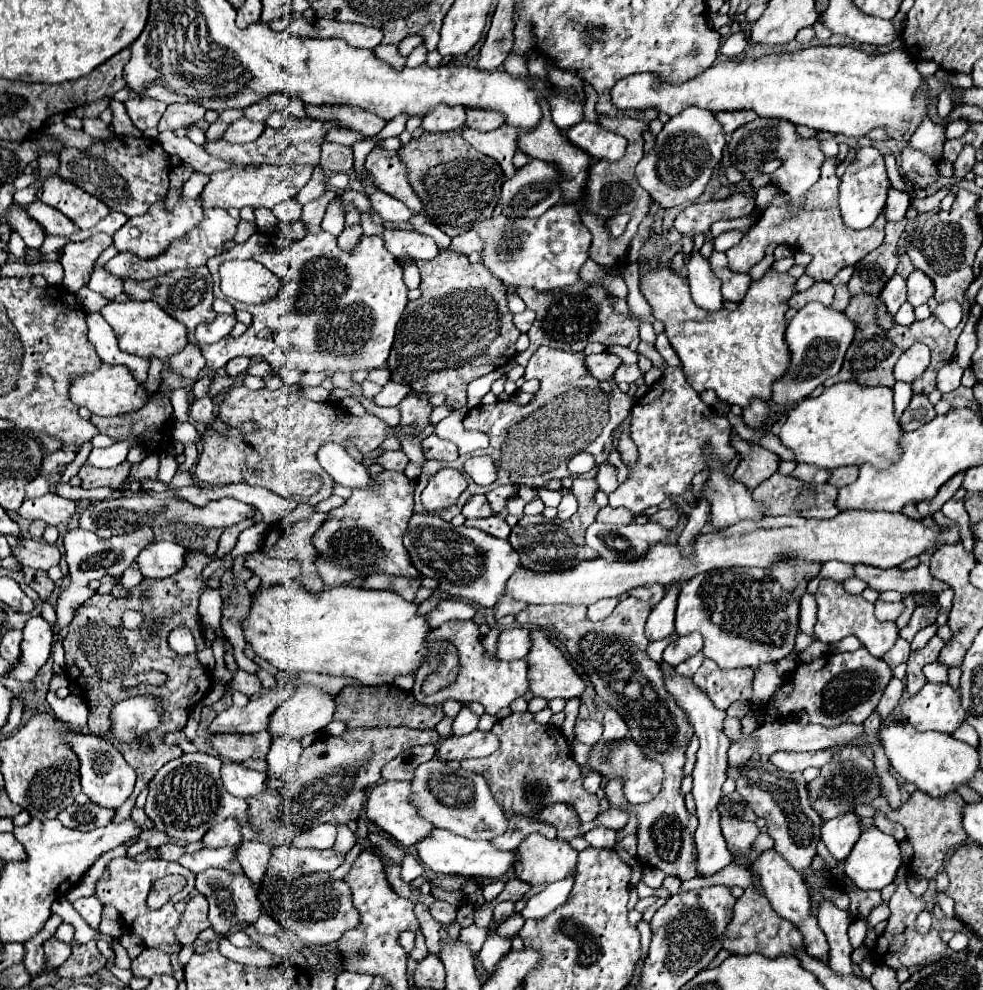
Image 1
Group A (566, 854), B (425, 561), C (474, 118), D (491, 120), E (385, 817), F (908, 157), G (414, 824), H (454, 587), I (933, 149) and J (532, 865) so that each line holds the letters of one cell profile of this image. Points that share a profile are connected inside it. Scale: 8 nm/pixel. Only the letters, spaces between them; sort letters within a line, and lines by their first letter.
A J
B H
C D
E G
F
I

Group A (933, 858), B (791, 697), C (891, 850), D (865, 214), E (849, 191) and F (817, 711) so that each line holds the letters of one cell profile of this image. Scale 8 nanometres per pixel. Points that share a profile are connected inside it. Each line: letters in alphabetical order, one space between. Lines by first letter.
A
B F
C
D E

